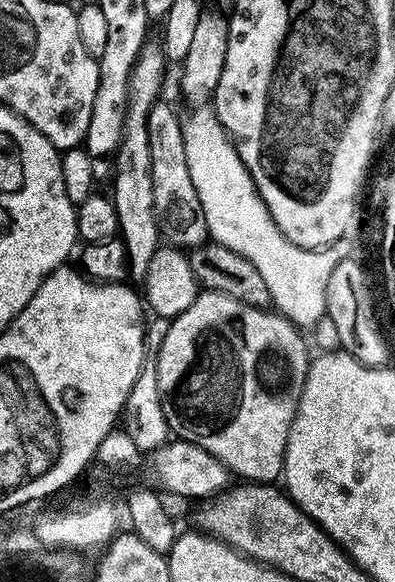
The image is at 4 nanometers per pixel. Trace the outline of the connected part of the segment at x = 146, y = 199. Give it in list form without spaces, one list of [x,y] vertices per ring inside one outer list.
[[[145,42],[140,50],[138,61],[131,71],[131,89],[128,95],[128,109],[126,125],[124,126],[124,139],[120,149],[114,157],[116,162],[116,179],[114,181],[114,193],[110,198],[117,209],[117,221],[119,234],[128,250],[128,269],[131,278],[136,281],[143,280],[150,257],[154,257],[156,248],[161,246],[162,226],[157,218],[154,185],[153,185],[153,161],[150,158],[150,143],[148,119],[150,109],[159,100],[164,79],[164,69],[168,63],[164,58],[164,51],[159,42]]]

